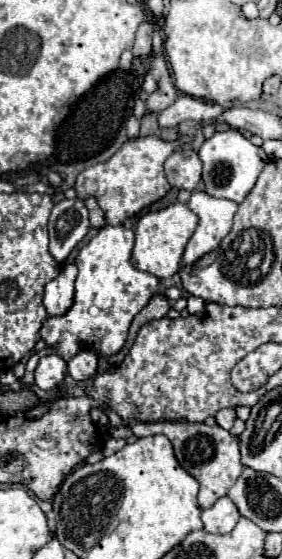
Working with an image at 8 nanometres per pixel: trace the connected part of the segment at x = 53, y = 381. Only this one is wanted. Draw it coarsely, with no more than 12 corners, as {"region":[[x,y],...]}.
{"region":[[46,355],[34,369],[34,383],[56,389],[66,373],[66,361]]}

